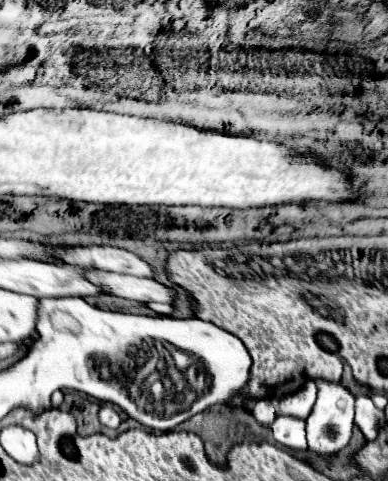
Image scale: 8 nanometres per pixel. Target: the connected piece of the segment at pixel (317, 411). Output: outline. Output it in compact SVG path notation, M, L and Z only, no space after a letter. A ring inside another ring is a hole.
M317 381L319 393L315 407L311 415L307 417L307 443L309 451L317 453L319 457L333 457L339 453L343 447L349 445L351 431L353 431L353 401L355 397L341 385L341 383L327 383L327 381Z

